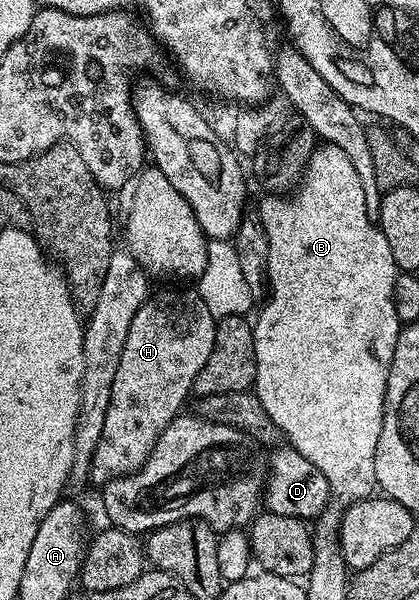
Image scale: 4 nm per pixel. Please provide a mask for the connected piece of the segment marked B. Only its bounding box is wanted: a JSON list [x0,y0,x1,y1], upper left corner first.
[253,142,401,504]

